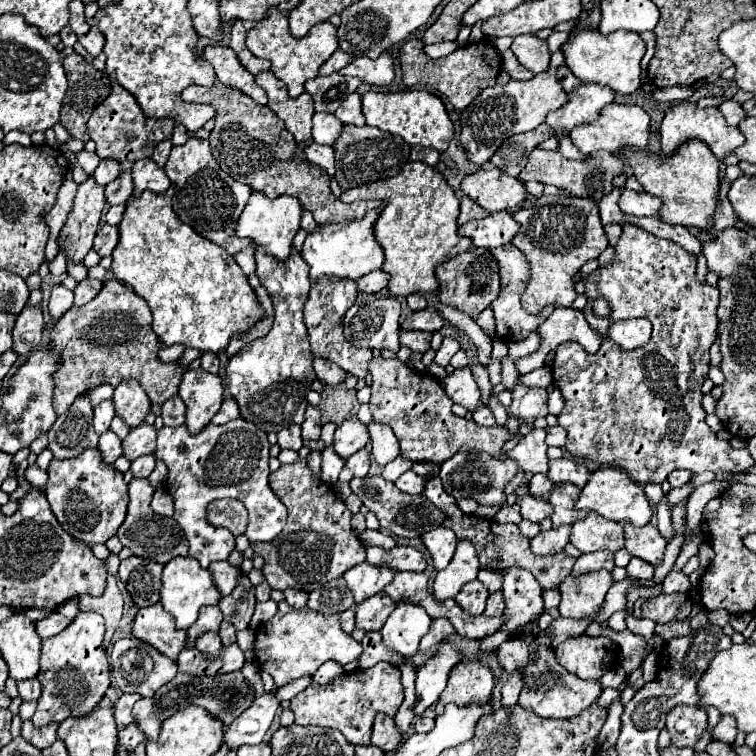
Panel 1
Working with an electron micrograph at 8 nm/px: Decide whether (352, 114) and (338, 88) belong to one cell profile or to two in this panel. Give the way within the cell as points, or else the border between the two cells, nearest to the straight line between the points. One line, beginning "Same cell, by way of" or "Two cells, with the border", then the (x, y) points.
Two cells, with the border (334, 113), (341, 106), (341, 103), (350, 94), (357, 92)

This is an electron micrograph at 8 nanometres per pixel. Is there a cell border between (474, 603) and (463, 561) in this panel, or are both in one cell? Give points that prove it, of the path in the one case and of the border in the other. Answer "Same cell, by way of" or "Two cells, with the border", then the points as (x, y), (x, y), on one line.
Two cells, with the border (455, 599), (456, 596), (460, 593), (460, 590), (468, 582), (471, 582), (472, 580), (476, 579)

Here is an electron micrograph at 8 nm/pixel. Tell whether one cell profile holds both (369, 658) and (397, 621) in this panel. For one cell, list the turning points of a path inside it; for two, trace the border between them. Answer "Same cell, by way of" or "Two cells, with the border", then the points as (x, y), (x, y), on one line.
Two cells, with the border (379, 631), (381, 637), (383, 638), (384, 644), (386, 645), (386, 648), (395, 651), (395, 653), (401, 654), (407, 661)

